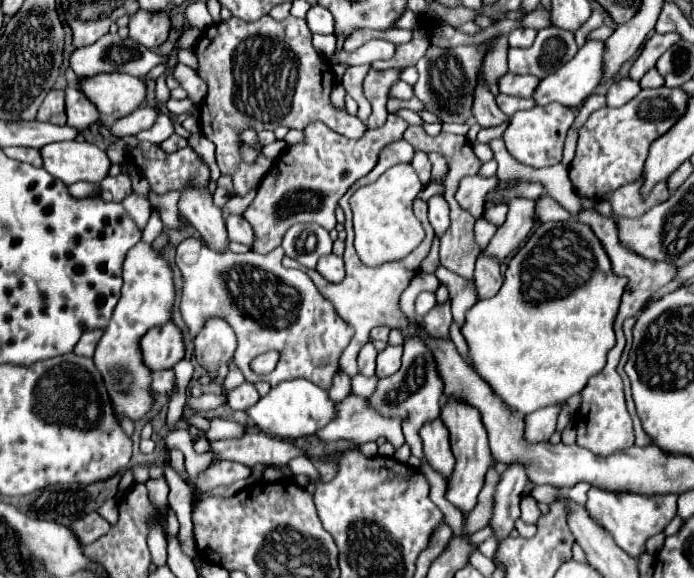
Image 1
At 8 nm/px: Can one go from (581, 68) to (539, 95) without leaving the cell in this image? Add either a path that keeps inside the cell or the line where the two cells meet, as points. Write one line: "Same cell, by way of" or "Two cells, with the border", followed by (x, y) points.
Same cell, by way of (540, 93)

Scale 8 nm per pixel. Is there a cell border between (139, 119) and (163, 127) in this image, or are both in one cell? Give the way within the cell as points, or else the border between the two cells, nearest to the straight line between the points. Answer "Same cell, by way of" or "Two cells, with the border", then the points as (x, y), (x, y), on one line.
Two cells, with the border (135, 136), (136, 134), (139, 134), (140, 132), (147, 130), (148, 128), (152, 128), (153, 124), (156, 122), (158, 115), (163, 110)

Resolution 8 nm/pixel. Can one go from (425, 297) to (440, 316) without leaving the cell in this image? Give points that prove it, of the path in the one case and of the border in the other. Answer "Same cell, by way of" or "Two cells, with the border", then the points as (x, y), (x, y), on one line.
Two cells, with the border (418, 318), (425, 316), (426, 314), (428, 314), (428, 312), (431, 312), (438, 304)

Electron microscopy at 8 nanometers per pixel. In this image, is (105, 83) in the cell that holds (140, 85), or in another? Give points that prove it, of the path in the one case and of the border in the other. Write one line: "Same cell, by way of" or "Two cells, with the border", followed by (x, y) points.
Same cell, by way of (122, 89)

